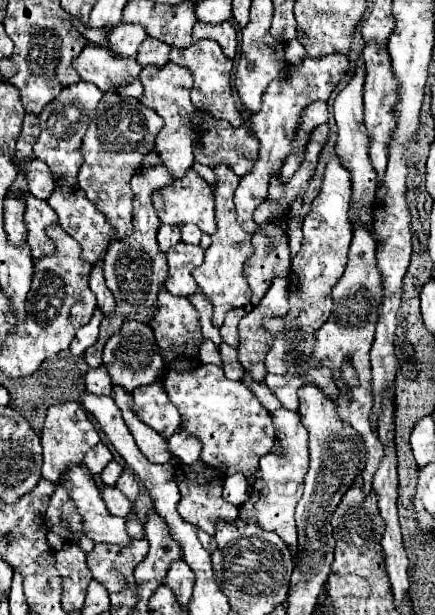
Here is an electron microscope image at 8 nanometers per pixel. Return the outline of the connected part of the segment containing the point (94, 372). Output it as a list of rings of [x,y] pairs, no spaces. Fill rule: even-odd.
[[[103,365],[97,369],[89,369],[85,381],[87,381],[87,391],[91,391],[93,395],[111,395],[113,393],[111,377],[107,375],[107,369]]]

